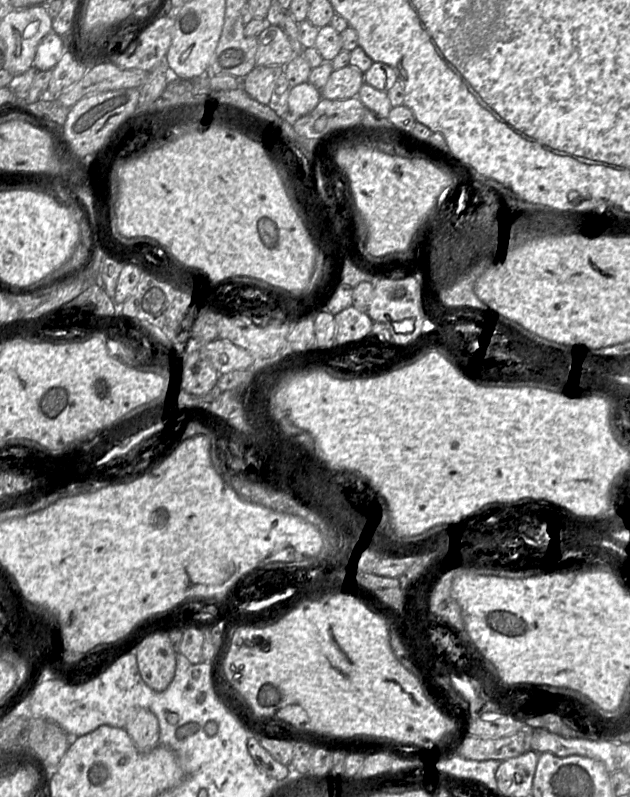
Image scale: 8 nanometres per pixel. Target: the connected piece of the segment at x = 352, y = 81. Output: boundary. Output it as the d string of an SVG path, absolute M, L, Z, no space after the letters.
M348 65L334 70L321 89L322 98L329 100L349 99L357 96L364 83L364 73L359 68Z

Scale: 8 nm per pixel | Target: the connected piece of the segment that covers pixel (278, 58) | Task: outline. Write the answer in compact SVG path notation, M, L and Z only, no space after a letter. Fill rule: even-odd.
M270 25L257 39L256 66L285 66L298 55L287 34L277 25Z

